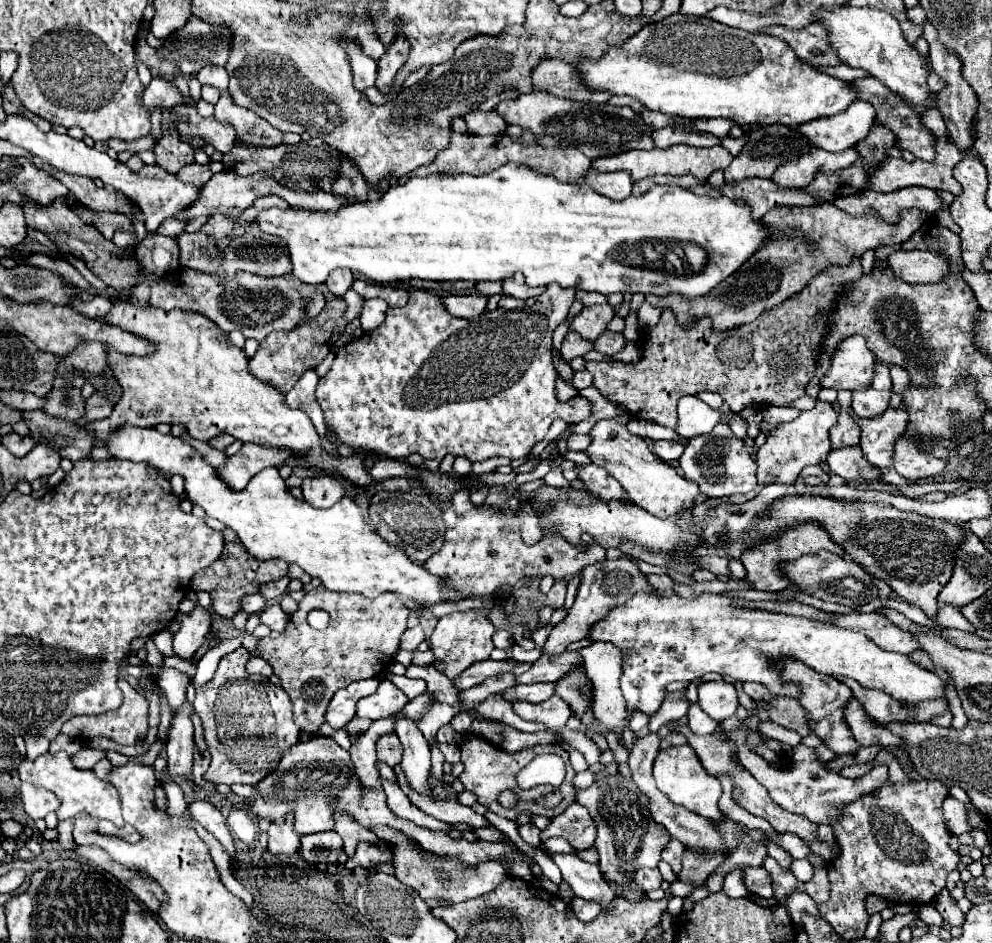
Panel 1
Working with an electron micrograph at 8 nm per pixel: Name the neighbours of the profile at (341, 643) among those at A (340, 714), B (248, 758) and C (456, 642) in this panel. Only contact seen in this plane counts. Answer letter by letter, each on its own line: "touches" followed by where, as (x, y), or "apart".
A: touches (343, 688)
B: touches (292, 707)
C: apart

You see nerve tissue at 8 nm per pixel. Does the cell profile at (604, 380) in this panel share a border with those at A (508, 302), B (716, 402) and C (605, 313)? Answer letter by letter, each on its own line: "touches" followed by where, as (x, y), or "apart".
A: apart
B: touches (712, 392)
C: apart

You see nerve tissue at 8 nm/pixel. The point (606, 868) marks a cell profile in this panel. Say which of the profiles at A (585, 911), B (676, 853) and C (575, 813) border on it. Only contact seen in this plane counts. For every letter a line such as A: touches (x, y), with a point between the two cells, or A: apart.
A: apart
B: touches (663, 848)
C: touches (591, 817)

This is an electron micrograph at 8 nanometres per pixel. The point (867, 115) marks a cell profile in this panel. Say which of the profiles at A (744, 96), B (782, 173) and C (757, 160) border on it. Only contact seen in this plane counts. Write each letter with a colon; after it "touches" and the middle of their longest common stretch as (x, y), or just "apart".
A: touches (827, 116)
B: touches (830, 151)
C: touches (804, 136)

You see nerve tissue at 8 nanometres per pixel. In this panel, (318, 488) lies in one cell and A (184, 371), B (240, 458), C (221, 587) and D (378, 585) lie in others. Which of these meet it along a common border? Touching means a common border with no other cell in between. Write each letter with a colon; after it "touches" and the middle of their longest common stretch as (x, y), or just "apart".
A: touches (332, 476)
B: apart
C: apart
D: touches (321, 508)

